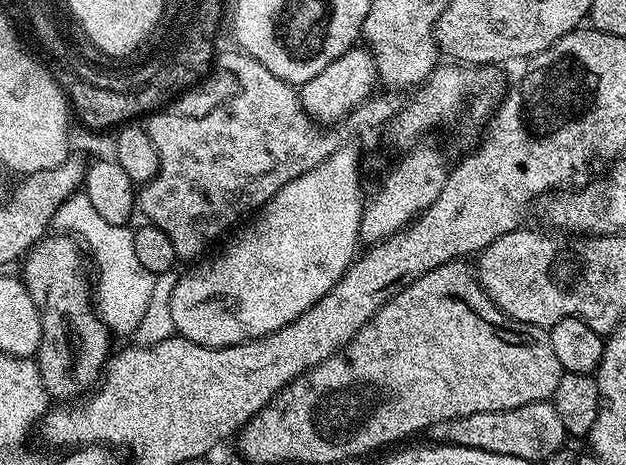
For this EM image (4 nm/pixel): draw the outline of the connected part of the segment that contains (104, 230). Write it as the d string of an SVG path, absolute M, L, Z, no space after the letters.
M81 191L68 197L57 208L52 226L58 232L76 237L84 245L90 260L93 259L98 271L93 298L101 320L116 336L132 336L147 311L156 281L156 276L141 267L139 259L135 257L133 229L126 225L107 223L100 218L91 206L91 201Z

